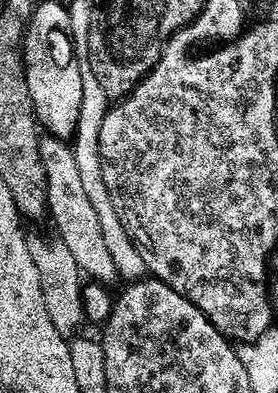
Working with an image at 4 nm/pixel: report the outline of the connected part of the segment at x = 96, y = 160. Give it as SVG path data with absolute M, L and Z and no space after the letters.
M88 64L81 65L80 70L81 78L83 78L83 100L81 102L77 131L74 136L74 151L80 178L82 178L82 186L84 186L84 192L86 192L90 202L92 202L97 216L99 216L105 244L113 258L119 277L121 279L128 278L127 280L138 280L147 273L146 262L127 236L122 221L119 219L119 214L116 213L115 206L112 204L111 194L108 192L107 185L104 184L103 180L102 157L99 152L99 134L100 128L103 127L103 121L110 111L110 99L103 88L100 87L100 82L96 80L95 73L92 72Z

